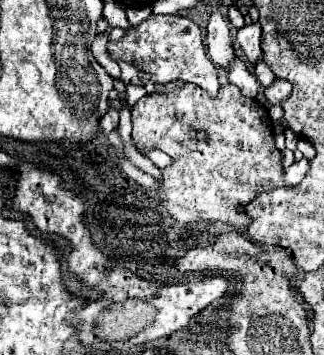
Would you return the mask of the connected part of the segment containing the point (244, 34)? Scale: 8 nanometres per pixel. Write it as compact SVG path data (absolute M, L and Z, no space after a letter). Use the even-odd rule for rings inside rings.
M250 23L250 25L246 25L244 29L240 29L238 35L236 35L236 39L238 39L238 43L240 43L240 47L242 47L246 59L248 59L252 65L256 65L258 61L262 61L260 33L262 33L262 31L260 31L260 25L258 25L258 23Z

